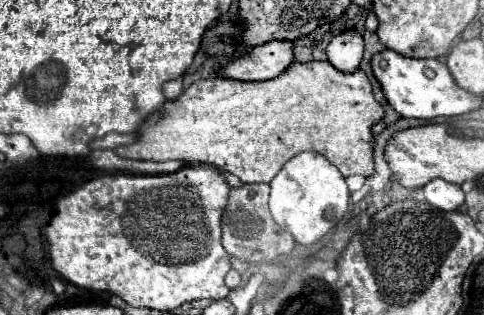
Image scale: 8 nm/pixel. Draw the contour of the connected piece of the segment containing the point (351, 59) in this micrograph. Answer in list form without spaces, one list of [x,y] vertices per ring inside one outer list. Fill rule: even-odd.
[[[342,32],[326,48],[328,62],[342,70],[342,72],[356,72],[360,62],[362,62],[362,50],[364,50],[364,40],[358,32]]]

